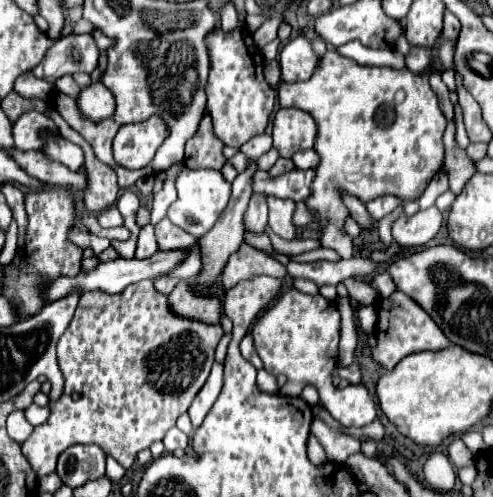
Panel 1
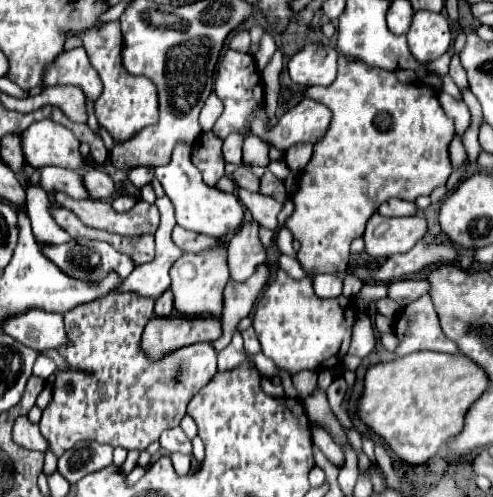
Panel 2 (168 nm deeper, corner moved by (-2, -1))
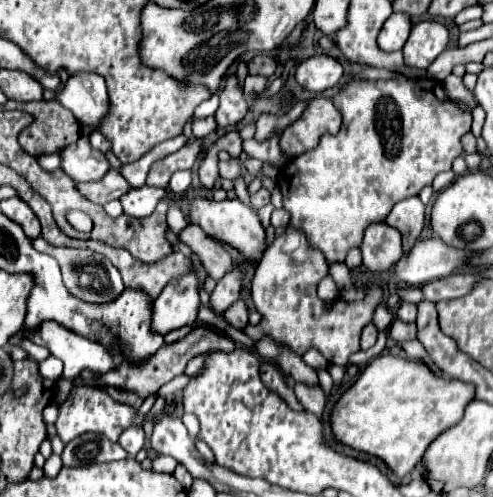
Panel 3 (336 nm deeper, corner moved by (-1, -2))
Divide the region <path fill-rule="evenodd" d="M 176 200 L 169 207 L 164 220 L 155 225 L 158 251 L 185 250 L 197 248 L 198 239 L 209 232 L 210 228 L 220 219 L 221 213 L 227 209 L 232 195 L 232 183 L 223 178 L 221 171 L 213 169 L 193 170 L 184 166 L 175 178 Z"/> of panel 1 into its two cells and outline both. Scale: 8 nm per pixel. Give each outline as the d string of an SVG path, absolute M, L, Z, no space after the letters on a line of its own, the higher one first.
M184 166L178 172L175 181L178 195L169 207L166 217L175 226L179 226L184 232L199 239L206 232L209 232L210 228L213 228L217 219L220 219L221 213L227 209L232 195L232 183L223 178L221 171L213 171L213 169L193 170L188 166Z
M165 217L155 225L155 236L157 237L158 251L185 250L192 251L197 248L198 239L188 232L184 232L179 226L175 226Z

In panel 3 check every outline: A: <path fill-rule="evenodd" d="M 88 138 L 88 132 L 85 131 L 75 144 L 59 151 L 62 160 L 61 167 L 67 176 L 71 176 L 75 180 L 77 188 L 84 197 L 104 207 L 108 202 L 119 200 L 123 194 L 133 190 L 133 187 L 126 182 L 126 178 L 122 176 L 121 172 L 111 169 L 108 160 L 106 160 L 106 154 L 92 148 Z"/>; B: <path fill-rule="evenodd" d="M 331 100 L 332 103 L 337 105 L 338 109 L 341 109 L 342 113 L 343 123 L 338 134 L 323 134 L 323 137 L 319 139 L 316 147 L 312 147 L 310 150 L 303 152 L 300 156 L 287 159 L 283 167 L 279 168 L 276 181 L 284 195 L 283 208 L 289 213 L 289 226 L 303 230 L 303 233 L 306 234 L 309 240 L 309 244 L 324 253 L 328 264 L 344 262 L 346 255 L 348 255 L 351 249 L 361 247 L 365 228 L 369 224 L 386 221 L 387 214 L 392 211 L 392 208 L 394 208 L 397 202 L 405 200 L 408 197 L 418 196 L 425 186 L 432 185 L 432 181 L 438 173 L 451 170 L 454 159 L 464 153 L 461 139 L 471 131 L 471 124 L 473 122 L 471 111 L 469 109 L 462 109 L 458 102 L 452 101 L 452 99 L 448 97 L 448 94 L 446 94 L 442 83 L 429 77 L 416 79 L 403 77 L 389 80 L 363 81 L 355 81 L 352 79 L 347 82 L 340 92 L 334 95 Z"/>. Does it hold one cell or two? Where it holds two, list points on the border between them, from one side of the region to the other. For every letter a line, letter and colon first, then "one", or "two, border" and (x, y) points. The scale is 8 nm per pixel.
A: two, border (111, 169), (100, 179), (77, 183)
B: one

